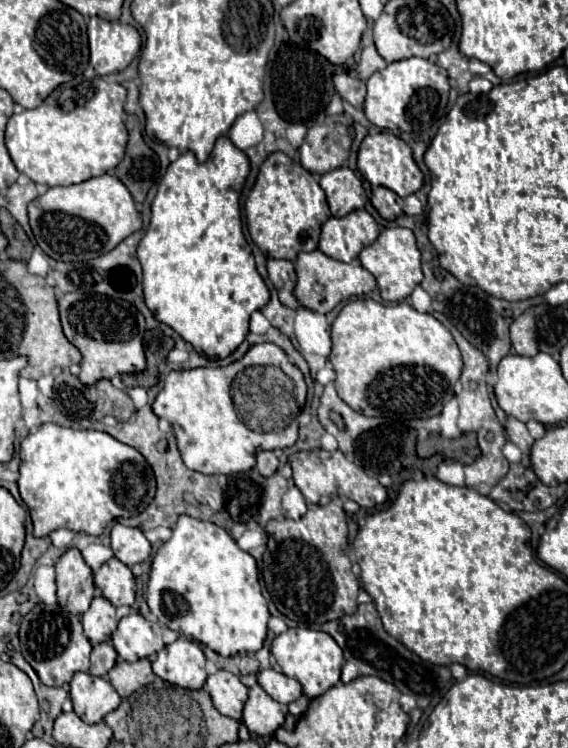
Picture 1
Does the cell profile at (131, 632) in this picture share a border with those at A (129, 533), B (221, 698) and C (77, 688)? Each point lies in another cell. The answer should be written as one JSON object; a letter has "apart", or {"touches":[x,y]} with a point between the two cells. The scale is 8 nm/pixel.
{"A":"apart","B":"apart","C":"apart"}

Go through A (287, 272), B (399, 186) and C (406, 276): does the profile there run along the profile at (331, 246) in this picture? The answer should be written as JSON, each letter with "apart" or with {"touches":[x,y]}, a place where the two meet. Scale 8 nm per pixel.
{"A":"apart","B":"apart","C":{"touches":[368,244]}}

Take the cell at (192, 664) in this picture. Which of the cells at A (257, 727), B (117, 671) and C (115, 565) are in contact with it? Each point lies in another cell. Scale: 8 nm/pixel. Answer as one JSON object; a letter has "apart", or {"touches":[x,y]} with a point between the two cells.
{"A":"apart","B":{"touches":[152,668]},"C":"apart"}

